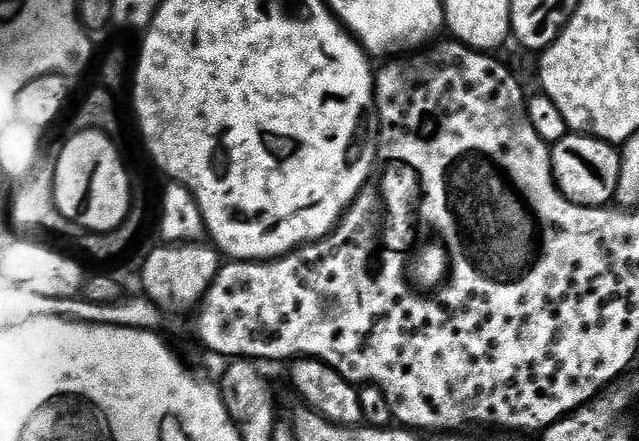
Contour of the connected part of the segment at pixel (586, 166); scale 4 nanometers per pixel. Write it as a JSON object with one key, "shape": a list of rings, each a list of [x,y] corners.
{"shape":[[[570,132],[563,140],[552,143],[553,178],[561,194],[577,206],[596,206],[605,208],[617,197],[617,185],[621,175],[621,150],[614,143],[592,138],[589,134]]]}

